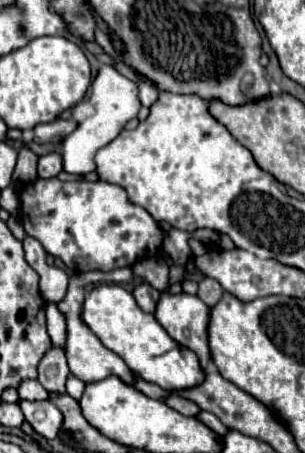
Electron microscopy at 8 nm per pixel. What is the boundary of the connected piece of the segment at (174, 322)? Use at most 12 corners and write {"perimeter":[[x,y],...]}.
{"perimeter":[[162,293],[154,317],[182,347],[212,361],[210,309],[196,295]]}

